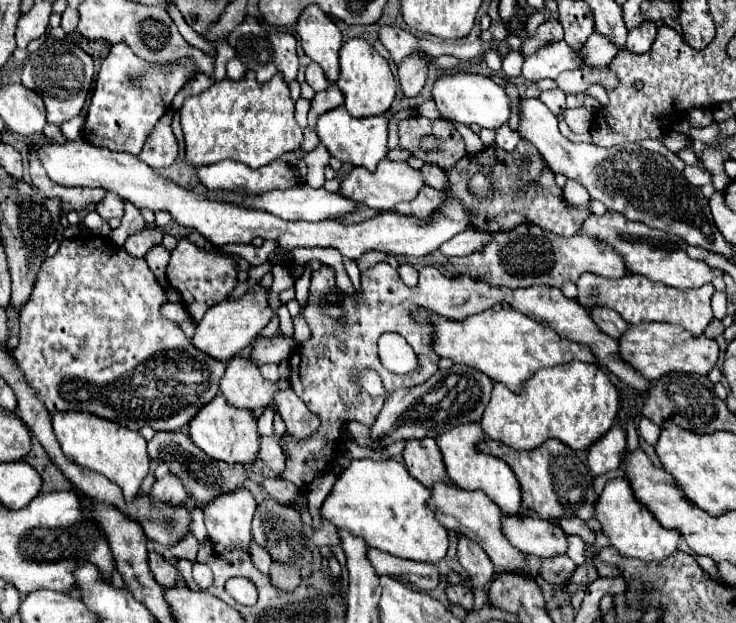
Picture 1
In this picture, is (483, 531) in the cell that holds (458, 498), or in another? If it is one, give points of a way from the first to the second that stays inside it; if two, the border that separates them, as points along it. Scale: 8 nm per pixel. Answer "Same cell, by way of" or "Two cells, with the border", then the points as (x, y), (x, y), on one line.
Same cell, by way of (471, 515)

